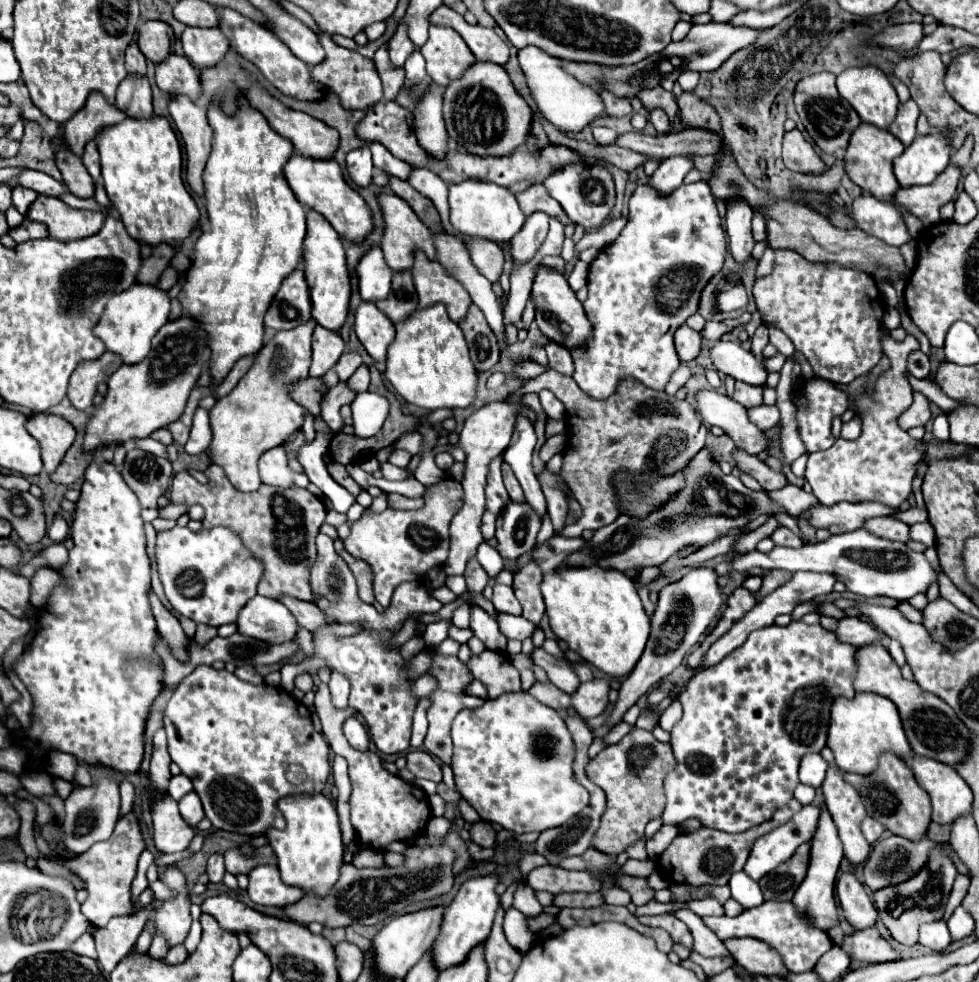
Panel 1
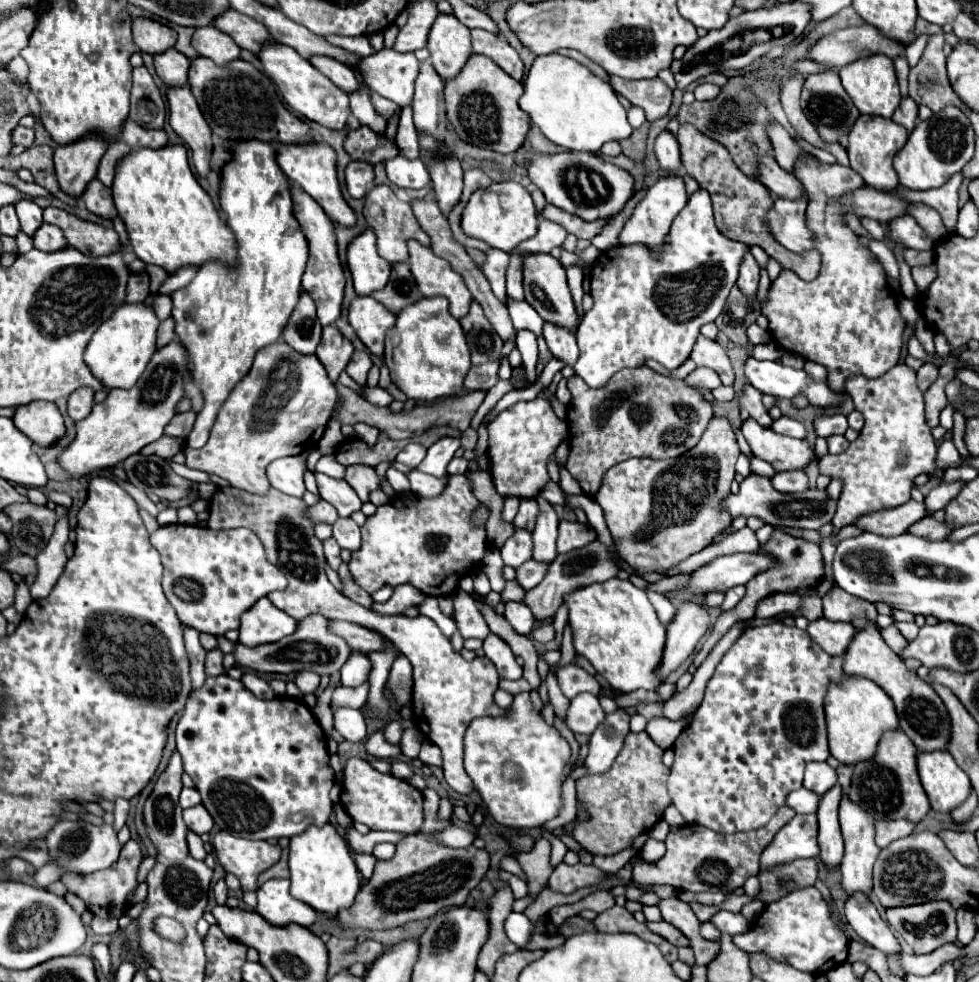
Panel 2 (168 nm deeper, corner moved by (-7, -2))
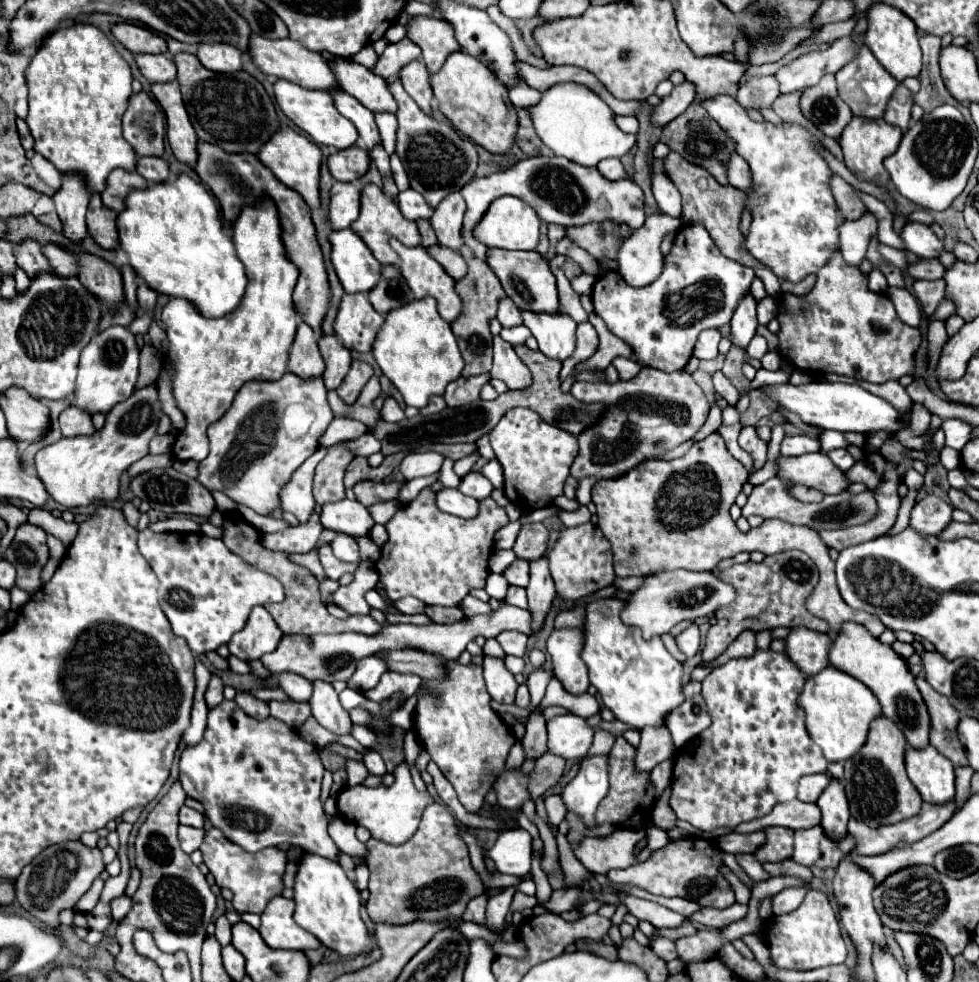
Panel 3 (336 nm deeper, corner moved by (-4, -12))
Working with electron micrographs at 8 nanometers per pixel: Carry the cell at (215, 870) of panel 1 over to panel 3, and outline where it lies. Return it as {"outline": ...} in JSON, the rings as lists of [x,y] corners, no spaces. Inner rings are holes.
{"outline":[[[220,916],[216,920],[216,938],[220,942],[220,946],[228,946],[232,942],[232,934],[230,934],[230,922],[226,920],[226,916]]]}

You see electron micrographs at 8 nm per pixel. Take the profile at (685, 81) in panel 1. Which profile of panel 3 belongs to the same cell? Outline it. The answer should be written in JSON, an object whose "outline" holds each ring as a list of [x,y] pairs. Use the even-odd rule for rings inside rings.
{"outline":[[[716,96],[712,100],[702,102],[702,106],[708,110],[710,118],[716,120],[724,130],[728,130],[728,138],[734,142],[736,152],[748,162],[750,174],[752,174],[752,188],[746,190],[746,210],[752,214],[750,232],[746,236],[746,248],[748,252],[768,266],[778,280],[788,282],[800,282],[808,274],[816,274],[828,260],[834,256],[834,252],[840,250],[840,238],[838,238],[838,222],[836,222],[836,200],[830,190],[830,178],[834,172],[830,170],[828,162],[822,158],[820,148],[824,144],[806,128],[800,124],[790,122],[754,122],[746,114],[746,110],[732,98],[732,96]]]}

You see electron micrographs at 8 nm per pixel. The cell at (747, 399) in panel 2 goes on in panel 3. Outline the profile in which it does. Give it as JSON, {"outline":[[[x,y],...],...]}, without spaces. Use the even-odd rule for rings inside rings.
{"outline":[[[744,426],[742,428],[738,442],[740,442],[742,450],[746,450],[752,456],[752,460],[754,460],[754,472],[760,470],[764,466],[764,462],[766,462],[768,444],[756,436],[756,430],[752,426]]]}

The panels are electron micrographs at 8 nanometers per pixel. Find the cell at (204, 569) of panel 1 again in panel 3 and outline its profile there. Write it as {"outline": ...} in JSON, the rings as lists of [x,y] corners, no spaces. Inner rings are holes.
{"outline":[[[146,528],[138,534],[138,548],[160,580],[160,586],[158,586],[160,606],[172,626],[172,632],[176,636],[182,636],[194,654],[206,654],[210,650],[216,650],[222,644],[228,644],[232,634],[244,628],[248,614],[254,606],[284,600],[284,588],[274,576],[258,568],[252,568],[240,556],[230,552],[222,540],[208,538],[206,534],[200,534],[200,532],[198,534],[184,534],[184,532],[156,534]]]}

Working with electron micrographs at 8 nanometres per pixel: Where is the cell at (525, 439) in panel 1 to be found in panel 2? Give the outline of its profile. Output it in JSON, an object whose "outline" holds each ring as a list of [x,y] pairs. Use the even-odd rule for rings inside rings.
{"outline":[[[541,494],[535,496],[539,504],[539,514],[533,530],[533,556],[541,562],[553,562],[557,556],[555,540],[557,540],[557,512],[551,502],[547,502]]]}

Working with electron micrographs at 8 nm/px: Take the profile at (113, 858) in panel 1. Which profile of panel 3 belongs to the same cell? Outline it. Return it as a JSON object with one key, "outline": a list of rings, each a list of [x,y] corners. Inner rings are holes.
{"outline":[[[94,882],[92,884],[92,888],[78,900],[78,904],[76,904],[76,908],[78,910],[82,910],[82,912],[90,912],[94,906],[96,906],[96,902],[98,902],[98,898],[100,898],[100,892],[102,892],[102,882]]]}

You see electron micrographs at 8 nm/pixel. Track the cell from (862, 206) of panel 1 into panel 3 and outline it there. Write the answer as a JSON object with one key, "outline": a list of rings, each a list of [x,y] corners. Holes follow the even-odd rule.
{"outline":[[[908,222],[900,236],[904,238],[908,250],[920,258],[938,258],[944,250],[944,242],[938,240],[930,226],[924,226],[920,222]]]}

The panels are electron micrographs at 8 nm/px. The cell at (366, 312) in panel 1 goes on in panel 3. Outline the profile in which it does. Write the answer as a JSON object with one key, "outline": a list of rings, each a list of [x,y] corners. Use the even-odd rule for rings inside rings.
{"outline":[[[344,294],[334,320],[334,332],[348,350],[370,352],[382,322],[384,318],[374,312],[366,294]]]}

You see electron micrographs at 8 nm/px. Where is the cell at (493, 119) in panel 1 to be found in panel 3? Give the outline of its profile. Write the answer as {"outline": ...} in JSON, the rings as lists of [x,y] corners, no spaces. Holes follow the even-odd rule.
{"outline":[[[458,50],[448,56],[440,72],[430,76],[430,86],[440,102],[440,112],[450,120],[454,128],[472,138],[476,144],[492,154],[504,154],[514,144],[518,116],[514,106],[506,100],[508,90],[488,68],[484,68],[482,62]]]}

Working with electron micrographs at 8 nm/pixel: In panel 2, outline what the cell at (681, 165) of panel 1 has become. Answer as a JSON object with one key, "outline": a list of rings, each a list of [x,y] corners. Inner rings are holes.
{"outline":[[[663,176],[659,178],[645,194],[645,198],[637,204],[637,208],[633,210],[633,216],[627,220],[627,224],[623,226],[621,234],[619,234],[619,242],[621,244],[635,244],[635,242],[643,242],[647,244],[653,252],[657,252],[663,242],[665,242],[665,234],[669,232],[669,226],[673,222],[673,218],[683,210],[687,202],[687,192],[685,192],[685,182],[681,176]]]}

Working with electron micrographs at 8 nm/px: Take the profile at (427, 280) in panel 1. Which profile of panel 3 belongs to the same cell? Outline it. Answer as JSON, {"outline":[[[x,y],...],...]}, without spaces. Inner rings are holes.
{"outline":[[[396,238],[390,242],[390,246],[400,256],[400,272],[414,292],[414,298],[434,296],[438,302],[438,314],[446,322],[454,322],[462,310],[462,302],[454,290],[456,280],[450,278],[422,246],[408,248]]]}

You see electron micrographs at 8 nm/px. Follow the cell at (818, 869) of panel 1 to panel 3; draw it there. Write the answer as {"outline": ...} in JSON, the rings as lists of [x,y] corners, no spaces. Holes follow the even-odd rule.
{"outline":[[[832,778],[828,788],[820,794],[818,798],[818,808],[822,810],[822,826],[824,826],[824,832],[832,838],[840,838],[846,834],[846,824],[848,824],[848,818],[850,818],[850,812],[848,812],[848,800],[846,800],[846,794],[844,794],[844,786]]]}

